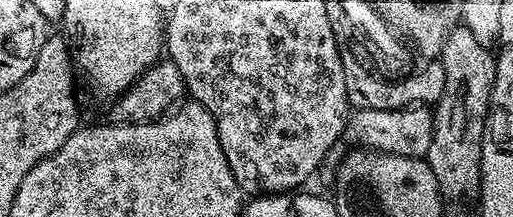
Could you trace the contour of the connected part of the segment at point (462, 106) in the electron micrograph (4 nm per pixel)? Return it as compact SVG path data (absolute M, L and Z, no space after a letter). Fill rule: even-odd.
M459 25L446 38L440 62L446 74L444 93L433 108L432 145L424 158L443 196L462 199L469 191L477 192L482 181L482 134L496 77L496 55L490 47L480 45L465 25Z

